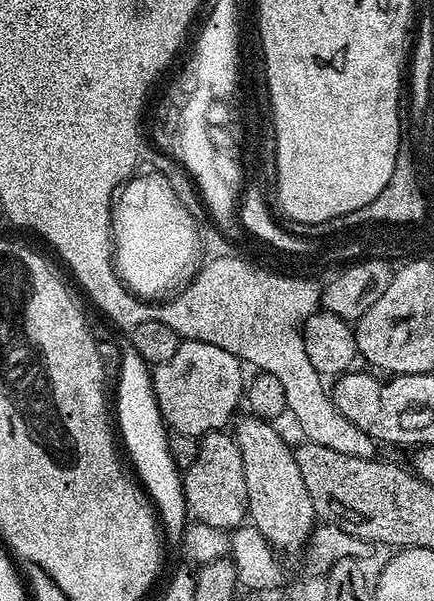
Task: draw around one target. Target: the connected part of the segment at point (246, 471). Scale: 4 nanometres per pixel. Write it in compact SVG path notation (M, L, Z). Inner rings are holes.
M245 415L241 422L236 422L235 436L239 455L243 455L243 476L247 483L248 520L269 541L274 550L282 554L293 553L296 549L304 550L310 533L315 528L315 514L311 495L307 495L307 487L303 487L303 475L299 475L299 463L295 463L294 446L283 441L282 436L275 431L272 421L265 421L262 417Z

